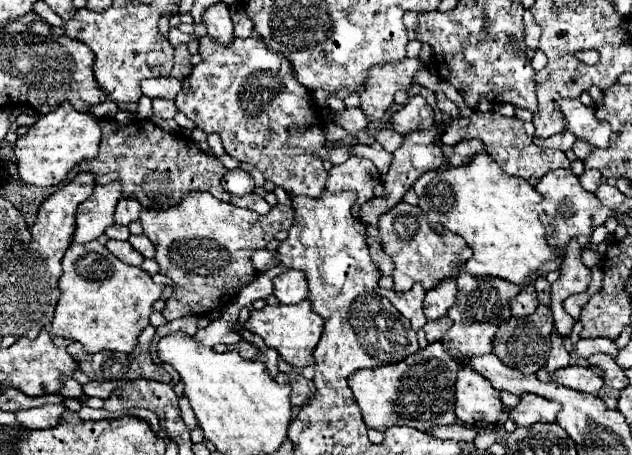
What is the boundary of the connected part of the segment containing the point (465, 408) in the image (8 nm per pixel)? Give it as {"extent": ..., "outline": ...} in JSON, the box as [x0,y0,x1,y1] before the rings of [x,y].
{"extent":[456,368,502,426],"outline":[[[462,368],[456,380],[456,416],[464,424],[490,426],[502,412],[502,402],[484,376]]]}

